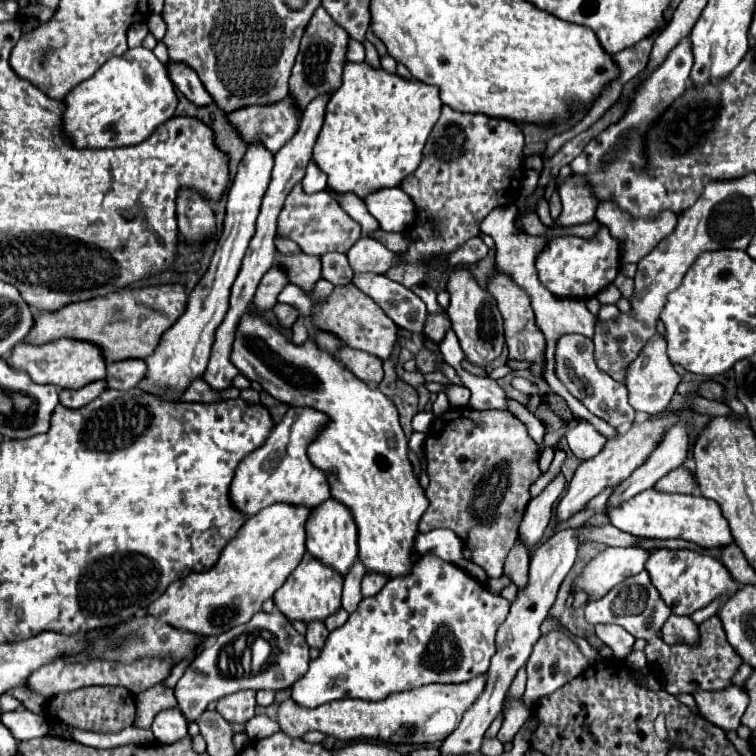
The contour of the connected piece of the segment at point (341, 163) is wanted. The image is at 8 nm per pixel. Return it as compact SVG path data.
M347 62L343 84L327 104L325 122L313 148L313 160L329 176L327 186L335 192L355 192L359 198L379 188L399 186L419 166L421 150L441 106L437 86L405 80L367 62Z

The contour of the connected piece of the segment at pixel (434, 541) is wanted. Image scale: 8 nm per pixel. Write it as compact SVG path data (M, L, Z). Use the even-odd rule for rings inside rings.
M437 528L437 530L431 530L427 534L419 534L417 542L415 542L415 552L421 556L433 554L449 564L455 564L455 566L463 568L465 572L469 572L479 582L487 580L485 570L463 556L463 542L457 538L457 534L453 534L453 530Z

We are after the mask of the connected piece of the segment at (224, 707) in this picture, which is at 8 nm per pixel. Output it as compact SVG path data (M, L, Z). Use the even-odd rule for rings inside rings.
M235 692L231 696L217 700L217 712L229 724L247 724L255 716L255 692Z

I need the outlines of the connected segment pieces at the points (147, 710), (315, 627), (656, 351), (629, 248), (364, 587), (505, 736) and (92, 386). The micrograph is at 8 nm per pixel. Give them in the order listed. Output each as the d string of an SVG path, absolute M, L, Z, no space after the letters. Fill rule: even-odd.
M163 684L153 686L141 694L137 694L137 718L135 718L135 726L139 728L149 728L153 724L153 718L161 712L161 710L169 710L177 706L177 700L173 696L171 688L165 688Z
M311 622L311 624L307 626L307 636L305 636L305 638L307 638L307 644L309 644L311 648L321 650L321 648L325 646L327 636L329 636L329 630L325 628L323 622Z
M653 336L643 346L643 350L639 352L639 356L627 368L625 384L627 384L627 390L629 390L629 404L635 410L639 410L639 412L657 414L657 412L661 412L669 404L669 400L671 400L671 396L673 396L673 392L675 392L675 388L677 388L679 382L681 382L681 378L675 372L675 366L671 364L671 360L667 356L667 342L665 342L665 338L663 336ZM651 402L659 402L661 406L653 410L653 406L649 406Z
M601 202L597 206L595 218L621 240L623 262L639 262L653 250L653 246L657 246L661 238L671 234L677 224L677 214L671 210L661 212L655 220L645 220L631 218L623 210L611 206L611 202Z
M365 574L363 580L361 580L361 594L363 594L363 598L375 596L385 586L385 582L387 582L387 578L381 576L381 574Z
M515 700L515 702L505 702L502 707L503 722L497 738L501 742L512 742L515 734L523 726L523 722L527 720L529 712L525 710L525 706L521 706L521 700Z
M95 380L79 390L59 390L59 402L67 408L81 408L89 404L93 398L97 398L105 388L107 388L105 380Z

